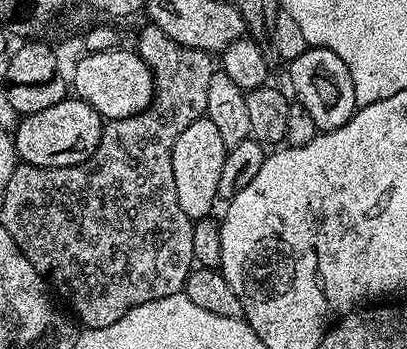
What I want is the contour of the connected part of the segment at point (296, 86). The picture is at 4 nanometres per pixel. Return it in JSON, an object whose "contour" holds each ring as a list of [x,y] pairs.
{"contour":[[[308,46],[301,57],[290,60],[291,67],[291,87],[295,90],[294,98],[304,109],[309,112],[309,117],[319,126],[320,132],[332,131],[345,121],[354,117],[357,110],[355,94],[353,93],[353,77],[349,77],[349,69],[337,53],[333,53],[324,47]]]}

